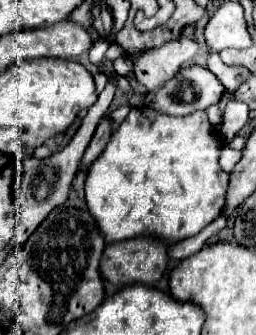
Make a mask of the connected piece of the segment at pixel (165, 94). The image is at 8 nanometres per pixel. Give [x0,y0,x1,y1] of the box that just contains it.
[144,66,224,116]

